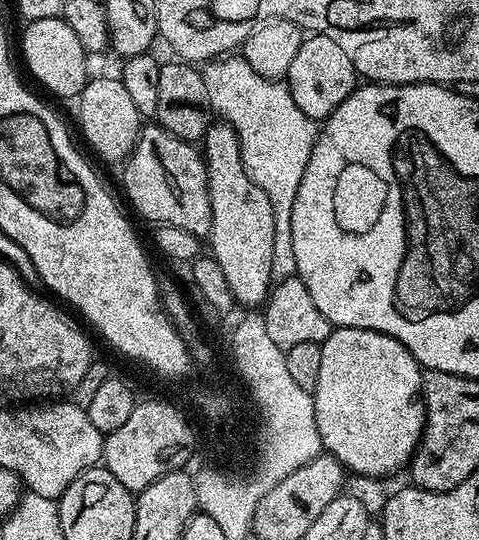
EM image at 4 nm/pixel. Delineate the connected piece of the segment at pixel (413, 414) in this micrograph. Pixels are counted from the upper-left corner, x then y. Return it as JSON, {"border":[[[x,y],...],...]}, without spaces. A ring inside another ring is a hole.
{"border":[[[334,328],[326,341],[320,342],[321,358],[319,359],[319,379],[311,390],[313,395],[313,407],[315,413],[315,427],[321,440],[320,448],[328,456],[334,457],[340,465],[344,465],[350,474],[358,473],[361,477],[385,477],[396,469],[404,470],[408,466],[413,452],[417,450],[417,444],[421,442],[421,434],[425,432],[425,403],[419,399],[421,392],[421,374],[423,372],[416,359],[407,351],[399,339],[395,339],[386,333],[371,331],[370,329],[343,329]]]}

